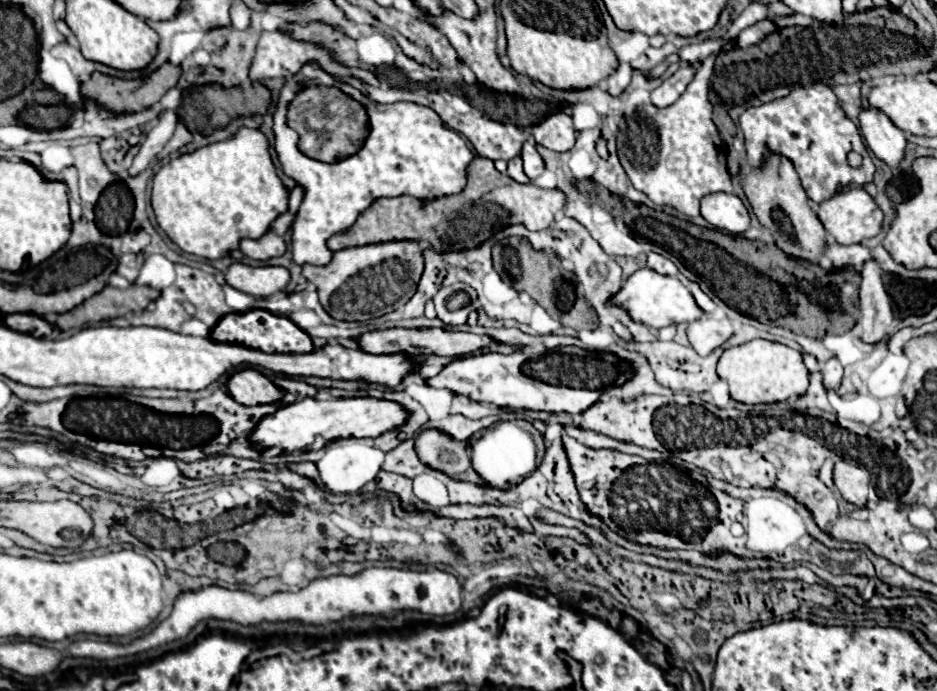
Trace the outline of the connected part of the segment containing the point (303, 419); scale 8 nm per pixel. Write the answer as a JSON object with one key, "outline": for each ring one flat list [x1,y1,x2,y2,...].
{"outline":[[344,397,344,399,302,399,292,405,278,409,274,415,264,417,254,433,252,441,258,447,282,447,284,451,304,449,312,445,318,437,324,441,344,439,344,437,380,437,392,429,402,429,410,413,398,403,388,399,374,399,374,397]]}

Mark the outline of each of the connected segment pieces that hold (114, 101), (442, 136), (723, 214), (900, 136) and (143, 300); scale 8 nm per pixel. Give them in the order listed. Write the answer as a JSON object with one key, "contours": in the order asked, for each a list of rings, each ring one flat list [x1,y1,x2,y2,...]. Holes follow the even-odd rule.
{"contours":[[[164,63,162,69,158,69,160,75,150,75,146,79,120,79,120,77,112,77,112,75,104,75,104,73,92,73,92,77,88,81,82,83,82,95,88,97,88,99,96,99,98,103,102,103,104,107,108,109,114,109,114,111,126,111,126,113,132,113,132,111,142,111,146,107,152,107,154,103,160,101,160,97,176,87,180,75,182,75,182,67,180,65,170,65,170,63]],[[306,63,302,71,292,79,296,87,287,89,283,86,280,91,272,131,274,131,274,149,278,153,278,161,284,173,304,189,304,201,292,223,292,255,298,265,330,263,332,251,326,245,328,237,346,231,356,221,356,217,380,197,412,195,428,201,434,197,460,193,466,187,468,181,466,169,476,155,468,147,466,139,460,133,448,129,430,107,422,107,416,103,392,103,392,105,376,103,370,97,362,95,358,89,336,81,330,73,326,73,314,63],[314,83,334,85,342,89,344,93,358,99,370,115,370,135,364,147,344,161,320,163,308,159,298,149,296,131,292,131,286,125,286,107,293,99,290,95,302,85,314,85]],[[716,193,706,195,700,205,702,217,714,225,716,229,724,229,728,233,744,233,750,227,750,215,740,197,734,193]],[[862,107,858,119,862,137,866,139,866,145,872,149,872,153,890,167,896,167,904,157,904,133,882,111,876,111,874,107]],[[132,283,124,291,108,285,92,299,86,299,84,303,80,303,80,307,74,307,72,311,58,315,56,325,60,329,70,329,70,327,82,327,84,323,92,323,92,321,102,321,108,317,122,317,126,313,144,311,148,303,156,301,158,297,160,297,160,291,148,285]]]}

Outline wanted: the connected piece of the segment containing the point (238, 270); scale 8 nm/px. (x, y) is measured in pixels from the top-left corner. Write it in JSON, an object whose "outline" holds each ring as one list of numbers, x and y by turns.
{"outline":[[232,263,226,273,226,283,242,293,254,297,268,297,284,291,290,281,286,267,250,267,244,263]]}

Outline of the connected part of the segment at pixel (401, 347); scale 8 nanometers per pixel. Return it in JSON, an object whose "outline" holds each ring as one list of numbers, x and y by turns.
{"outline":[[384,329,384,331,368,331,362,337,358,337,358,343,364,351,376,353,376,355,390,355,392,351,410,351,414,349,416,353,424,355,442,355,442,357,465,357,472,355,478,349,488,347,492,337,488,335,474,335,474,333,464,333,464,331,454,331,454,329]]}

